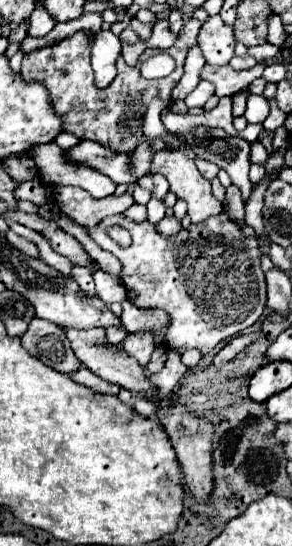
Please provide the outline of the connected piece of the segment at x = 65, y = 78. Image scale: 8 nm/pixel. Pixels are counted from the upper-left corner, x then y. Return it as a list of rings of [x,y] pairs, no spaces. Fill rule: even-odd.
[[[189,19],[185,23],[179,41],[175,43],[175,47],[169,49],[169,55],[175,59],[175,71],[163,79],[147,81],[141,77],[139,65],[129,67],[127,63],[117,63],[117,75],[111,85],[105,89],[95,87],[93,69],[89,63],[89,51],[93,41],[84,31],[77,31],[51,47],[25,55],[21,63],[21,77],[25,79],[25,83],[37,81],[45,85],[53,103],[53,111],[61,115],[61,123],[65,123],[67,133],[73,133],[79,139],[101,143],[103,147],[113,147],[113,151],[131,153],[139,145],[139,139],[143,139],[141,127],[149,103],[157,97],[163,101],[171,101],[171,93],[183,75],[185,55],[189,47],[197,45],[201,25],[203,23],[197,19]]]

